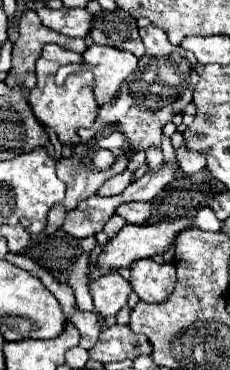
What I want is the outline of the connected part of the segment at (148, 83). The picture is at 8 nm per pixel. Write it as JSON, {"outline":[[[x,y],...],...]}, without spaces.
{"outline":[[[153,24],[141,28],[139,34],[145,44],[145,54],[139,58],[137,70],[125,78],[111,102],[99,106],[95,124],[91,128],[79,130],[81,142],[73,148],[73,156],[67,160],[61,158],[57,162],[57,176],[65,180],[67,192],[65,198],[49,212],[49,222],[45,228],[47,234],[59,230],[67,210],[73,210],[81,200],[93,196],[105,180],[123,172],[135,152],[147,150],[151,146],[161,148],[163,126],[173,116],[183,114],[187,104],[193,102],[193,90],[199,82],[199,74],[195,72],[197,60],[193,54],[181,46],[173,46],[167,34]]]}

